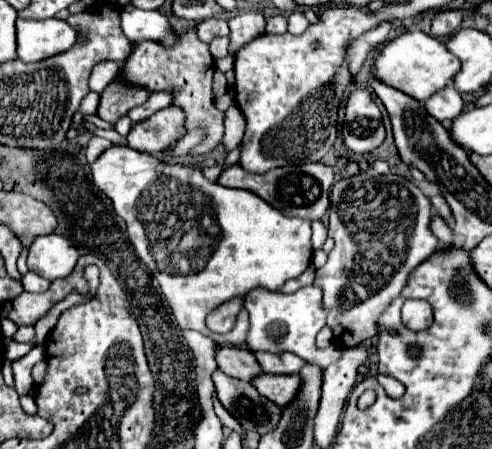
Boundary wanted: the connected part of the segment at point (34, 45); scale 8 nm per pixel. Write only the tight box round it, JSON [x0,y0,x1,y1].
[17,19,75,63]

